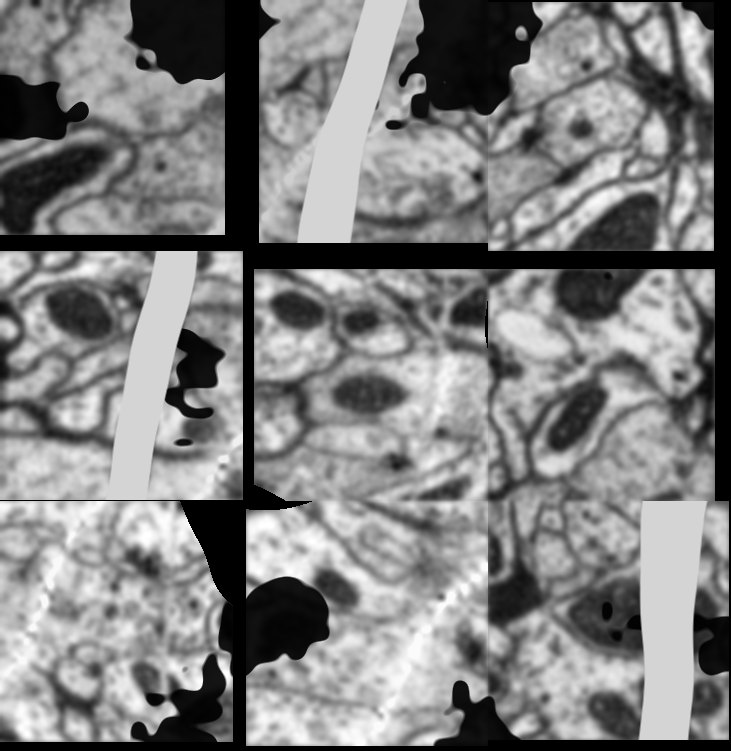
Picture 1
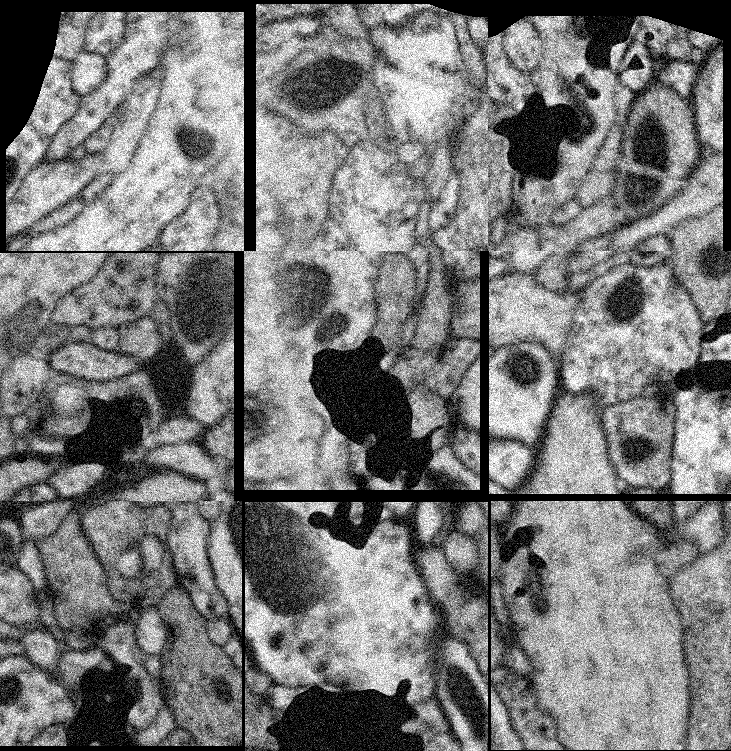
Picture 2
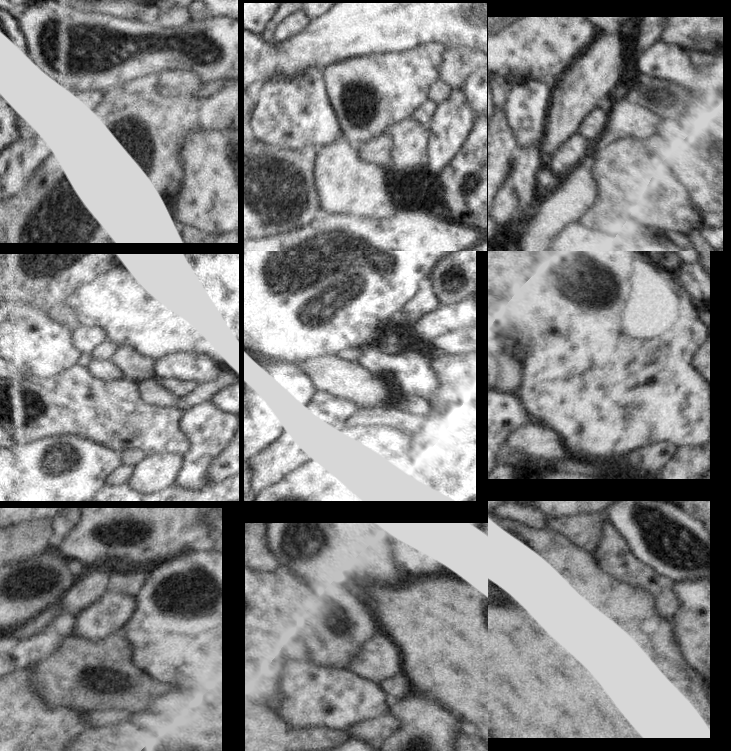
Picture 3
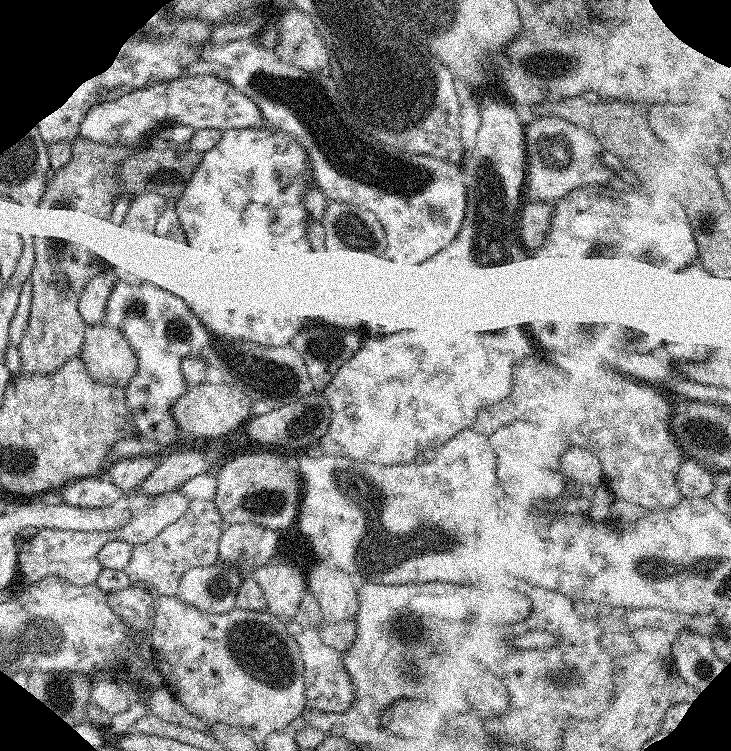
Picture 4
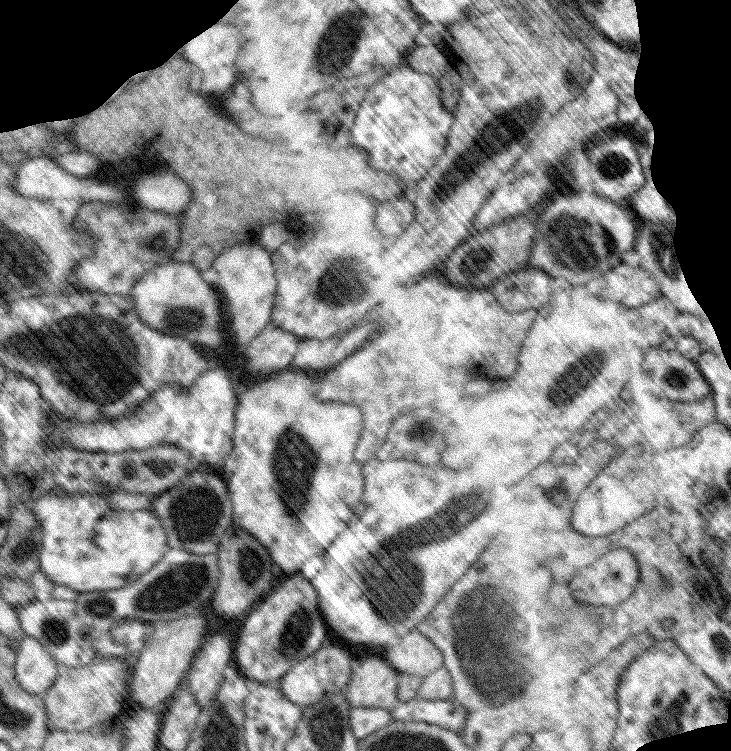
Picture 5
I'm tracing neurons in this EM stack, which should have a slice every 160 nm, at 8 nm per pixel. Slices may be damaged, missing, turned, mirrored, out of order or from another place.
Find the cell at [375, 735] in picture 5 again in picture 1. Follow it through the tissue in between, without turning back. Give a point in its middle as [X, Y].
[597, 536]

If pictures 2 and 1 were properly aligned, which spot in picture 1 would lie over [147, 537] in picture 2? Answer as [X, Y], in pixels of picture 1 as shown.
[588, 127]

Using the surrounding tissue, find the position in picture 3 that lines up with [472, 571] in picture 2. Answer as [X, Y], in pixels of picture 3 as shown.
[506, 451]

